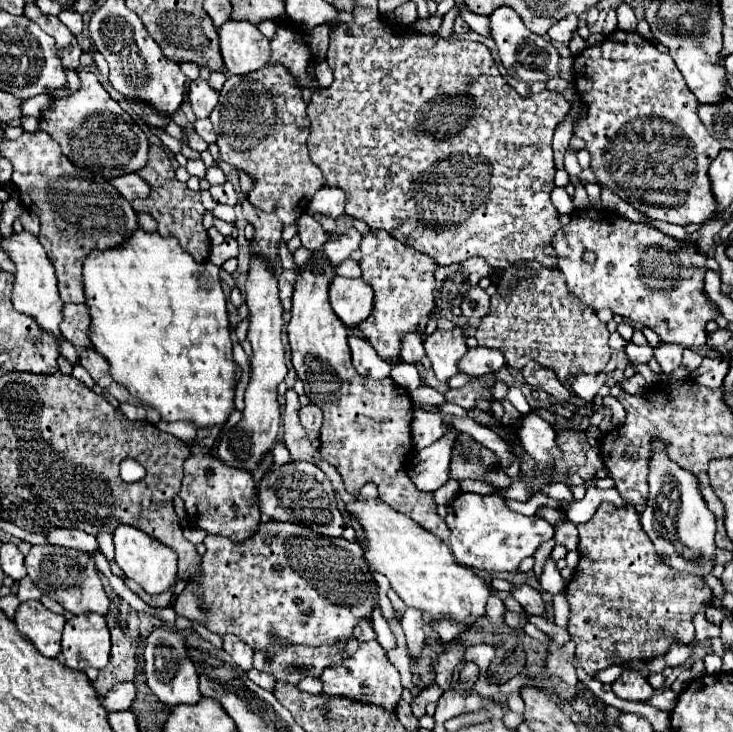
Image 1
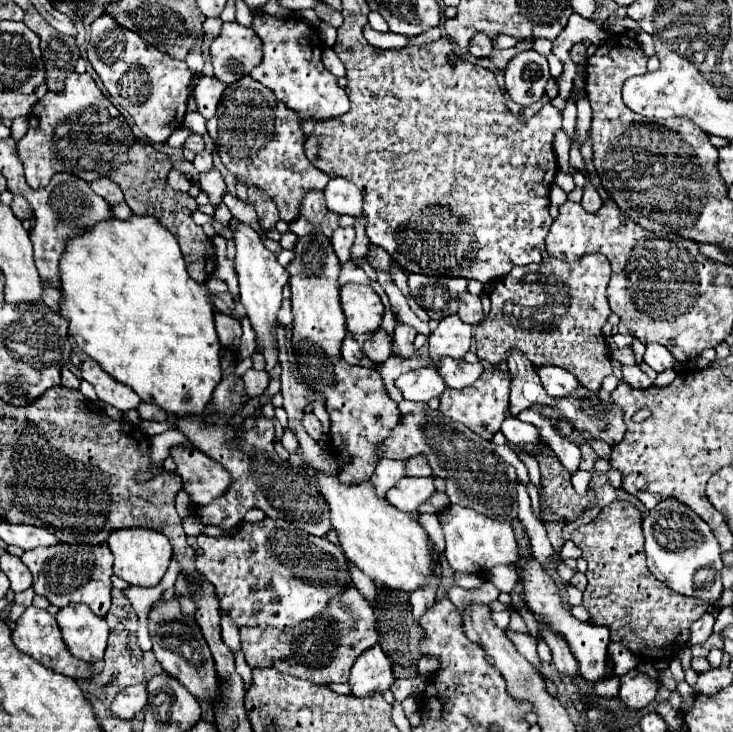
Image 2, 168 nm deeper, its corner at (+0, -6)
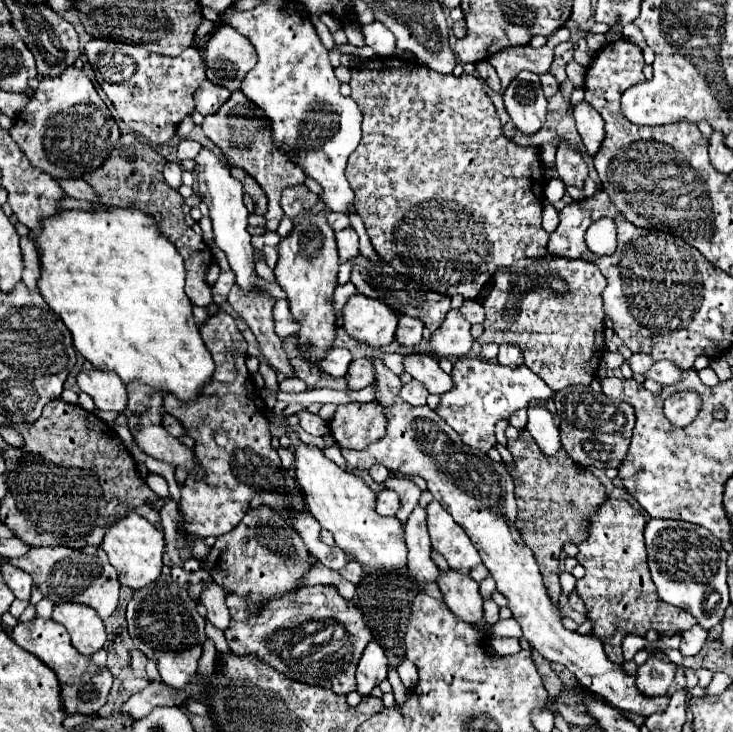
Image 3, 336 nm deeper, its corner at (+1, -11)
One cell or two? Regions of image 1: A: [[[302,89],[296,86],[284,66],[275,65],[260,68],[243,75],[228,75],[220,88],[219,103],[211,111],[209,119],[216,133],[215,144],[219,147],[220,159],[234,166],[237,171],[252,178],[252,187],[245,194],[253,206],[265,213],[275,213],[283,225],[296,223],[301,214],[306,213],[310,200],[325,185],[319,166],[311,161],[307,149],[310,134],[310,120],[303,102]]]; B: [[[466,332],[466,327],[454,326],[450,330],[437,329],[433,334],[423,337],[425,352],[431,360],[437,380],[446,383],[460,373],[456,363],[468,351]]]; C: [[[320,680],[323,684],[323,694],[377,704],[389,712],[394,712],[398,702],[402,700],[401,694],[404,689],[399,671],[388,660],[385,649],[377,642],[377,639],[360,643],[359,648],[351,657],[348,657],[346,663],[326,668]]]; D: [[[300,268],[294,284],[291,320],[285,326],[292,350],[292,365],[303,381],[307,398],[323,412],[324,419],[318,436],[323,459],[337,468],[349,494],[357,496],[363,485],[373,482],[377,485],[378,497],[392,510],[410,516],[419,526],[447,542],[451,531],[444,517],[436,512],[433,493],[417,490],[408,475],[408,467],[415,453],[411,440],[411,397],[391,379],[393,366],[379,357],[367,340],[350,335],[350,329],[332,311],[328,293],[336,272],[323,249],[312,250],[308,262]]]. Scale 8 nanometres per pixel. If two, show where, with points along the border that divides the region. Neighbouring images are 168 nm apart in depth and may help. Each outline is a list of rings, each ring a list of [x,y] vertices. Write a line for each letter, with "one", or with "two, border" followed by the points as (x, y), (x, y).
A: one
B: one
C: one
D: two, border (349, 334), (347, 336), (347, 345), (354, 369), (360, 375), (370, 379), (389, 377)

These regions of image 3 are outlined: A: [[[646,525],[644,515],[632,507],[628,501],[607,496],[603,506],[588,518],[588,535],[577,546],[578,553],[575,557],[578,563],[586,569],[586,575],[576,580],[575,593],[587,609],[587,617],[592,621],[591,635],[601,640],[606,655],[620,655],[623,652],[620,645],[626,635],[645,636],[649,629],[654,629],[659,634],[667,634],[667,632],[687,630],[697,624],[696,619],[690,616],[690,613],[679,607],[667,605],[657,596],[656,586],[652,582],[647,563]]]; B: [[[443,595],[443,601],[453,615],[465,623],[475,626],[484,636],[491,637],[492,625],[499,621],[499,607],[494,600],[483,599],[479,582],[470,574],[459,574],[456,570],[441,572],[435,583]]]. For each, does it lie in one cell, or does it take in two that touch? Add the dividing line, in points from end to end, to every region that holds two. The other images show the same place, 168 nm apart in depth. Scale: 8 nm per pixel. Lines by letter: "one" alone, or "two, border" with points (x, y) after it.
A: one
B: two, border (483, 599), (481, 605), (482, 617), (490, 626)

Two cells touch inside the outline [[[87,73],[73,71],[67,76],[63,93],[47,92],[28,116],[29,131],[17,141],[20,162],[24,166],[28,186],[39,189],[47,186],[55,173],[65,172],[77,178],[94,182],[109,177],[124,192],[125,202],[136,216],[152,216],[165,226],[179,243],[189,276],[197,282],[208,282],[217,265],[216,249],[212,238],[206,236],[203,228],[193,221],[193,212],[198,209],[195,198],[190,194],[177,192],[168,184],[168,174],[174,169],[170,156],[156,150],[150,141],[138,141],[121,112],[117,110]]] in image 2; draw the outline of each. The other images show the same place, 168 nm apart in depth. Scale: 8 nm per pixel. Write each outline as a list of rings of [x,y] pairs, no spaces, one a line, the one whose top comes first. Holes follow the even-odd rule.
[[[73,71],[67,76],[63,93],[47,92],[28,116],[29,131],[22,140],[17,141],[20,162],[24,166],[25,179],[28,186],[39,189],[47,186],[55,173],[65,172],[77,178],[94,182],[106,178],[111,170],[128,162],[131,146],[138,141],[131,131],[131,124],[127,123],[121,112],[117,110],[101,90],[95,80],[87,73]]]
[[[135,141],[129,152],[128,162],[111,170],[107,177],[120,186],[125,202],[136,216],[152,216],[165,226],[179,243],[189,276],[197,282],[208,282],[217,265],[216,249],[212,238],[193,221],[193,212],[198,209],[195,198],[177,192],[168,184],[168,174],[174,169],[170,156],[156,150],[150,141]]]

